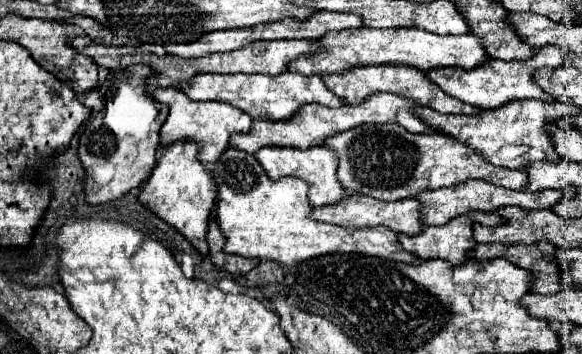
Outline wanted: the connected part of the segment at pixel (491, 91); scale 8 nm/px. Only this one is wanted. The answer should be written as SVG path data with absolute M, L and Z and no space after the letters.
M543 46L543 48L535 48L533 58L529 58L527 62L499 62L499 60L487 60L479 66L475 66L475 70L459 70L457 66L447 68L447 70L427 70L425 76L431 78L433 84L437 84L443 92L447 92L453 98L459 98L471 106L479 106L479 108L497 108L503 106L509 100L523 100L523 98L539 98L545 102L551 102L553 98L549 94L545 94L535 82L533 82L533 72L541 70L543 66L551 66L551 68L559 68L563 66L563 50L559 50L559 46Z

